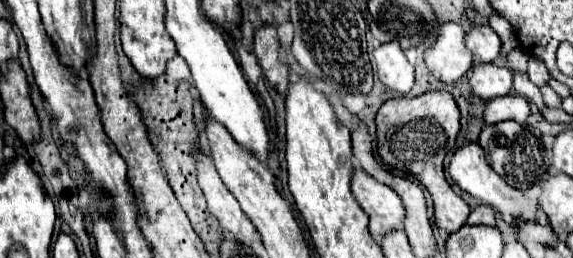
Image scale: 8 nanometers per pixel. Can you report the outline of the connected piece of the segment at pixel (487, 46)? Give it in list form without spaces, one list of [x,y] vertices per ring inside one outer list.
[[[481,25],[467,31],[465,43],[473,51],[475,59],[481,63],[497,61],[497,57],[501,55],[501,45],[503,45],[491,27],[481,27]]]

